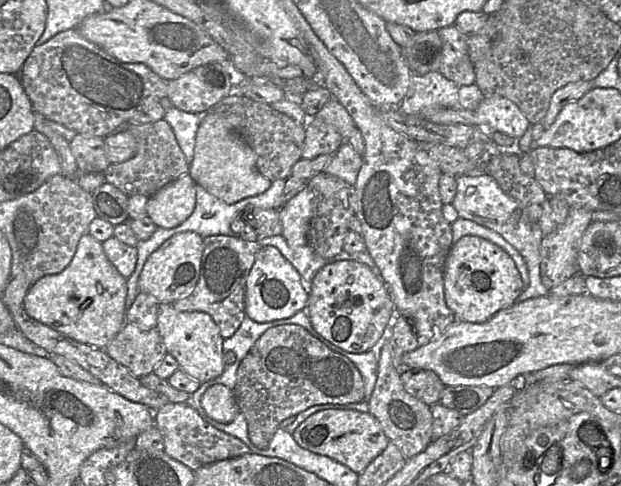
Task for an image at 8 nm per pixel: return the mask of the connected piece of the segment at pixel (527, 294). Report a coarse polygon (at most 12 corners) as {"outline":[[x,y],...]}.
{"outline":[[486,173],[456,177],[459,217],[500,234],[526,262],[515,303],[549,294],[539,222]]}

